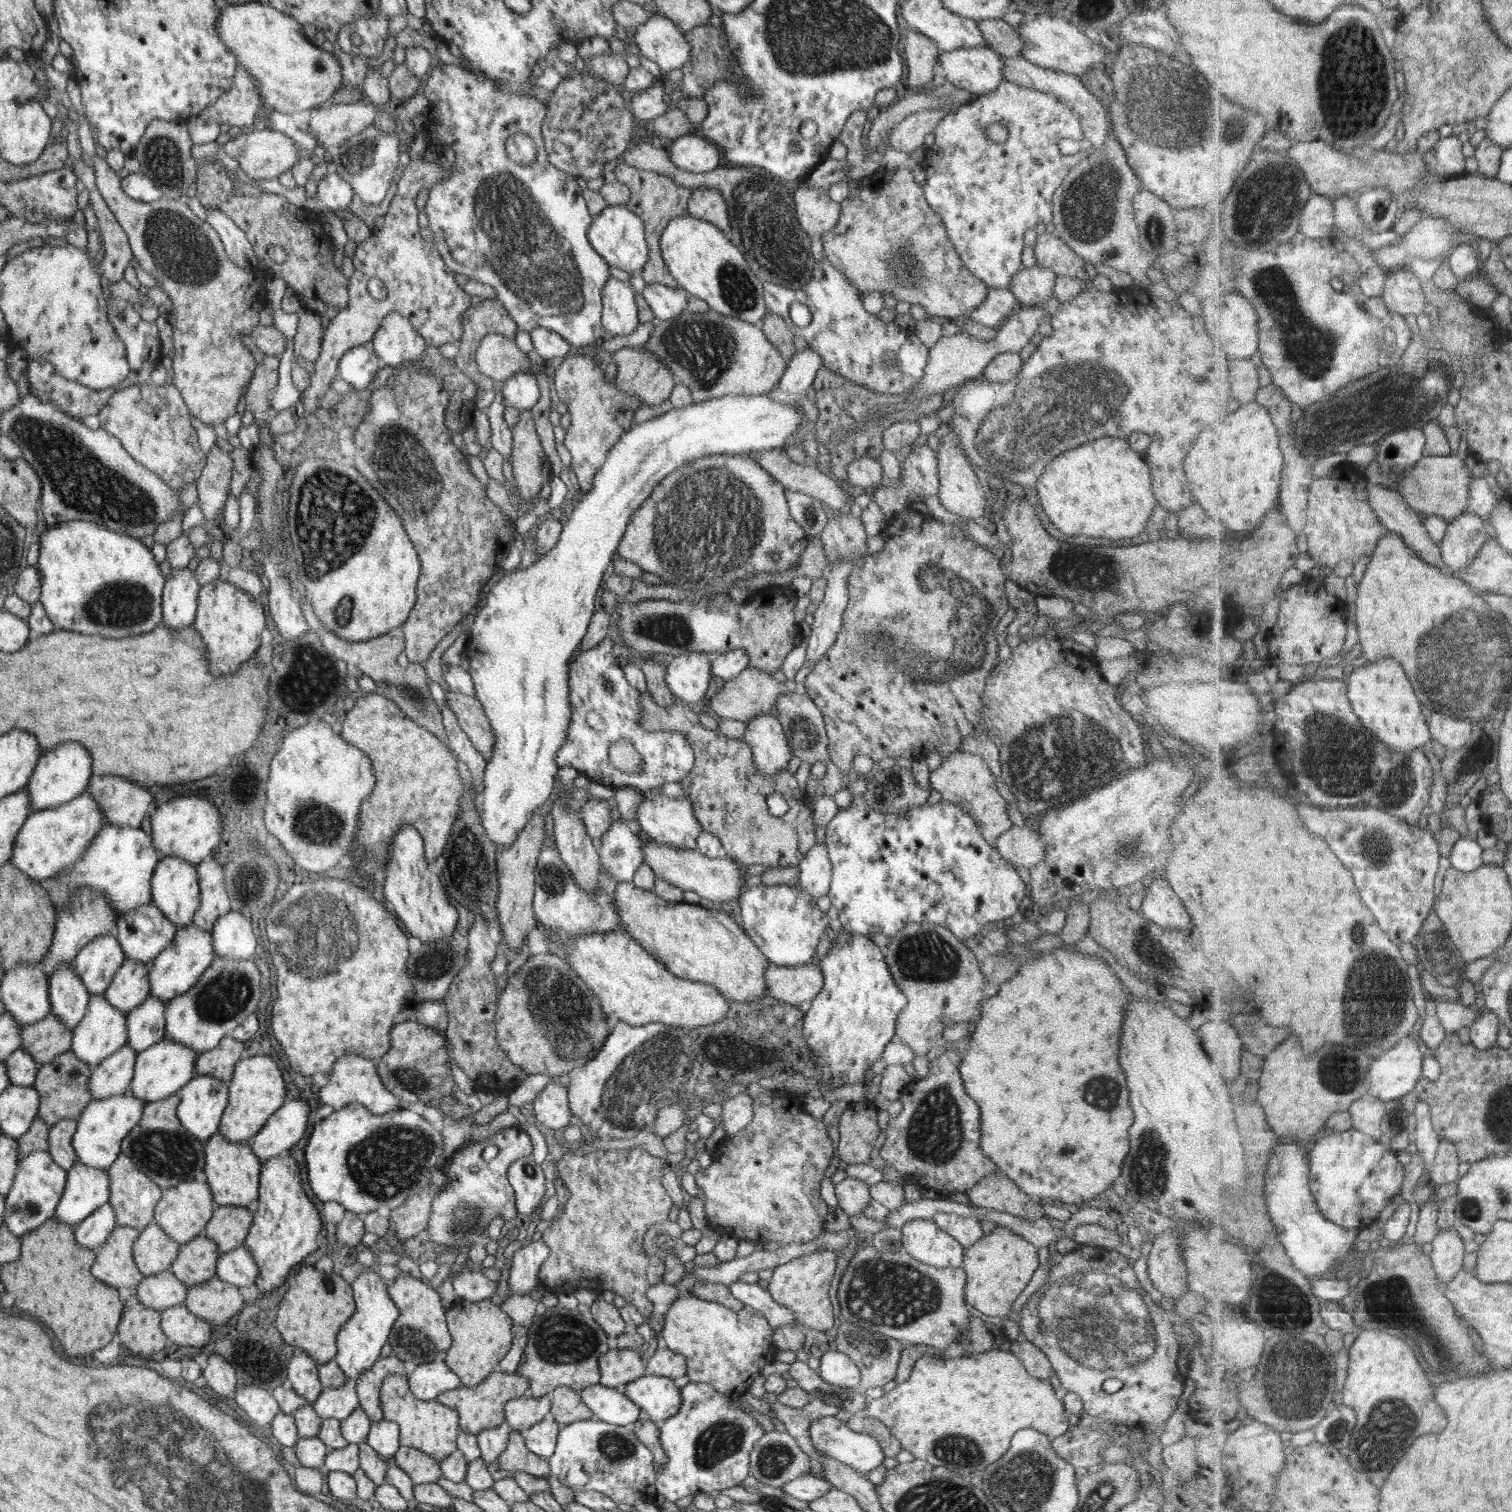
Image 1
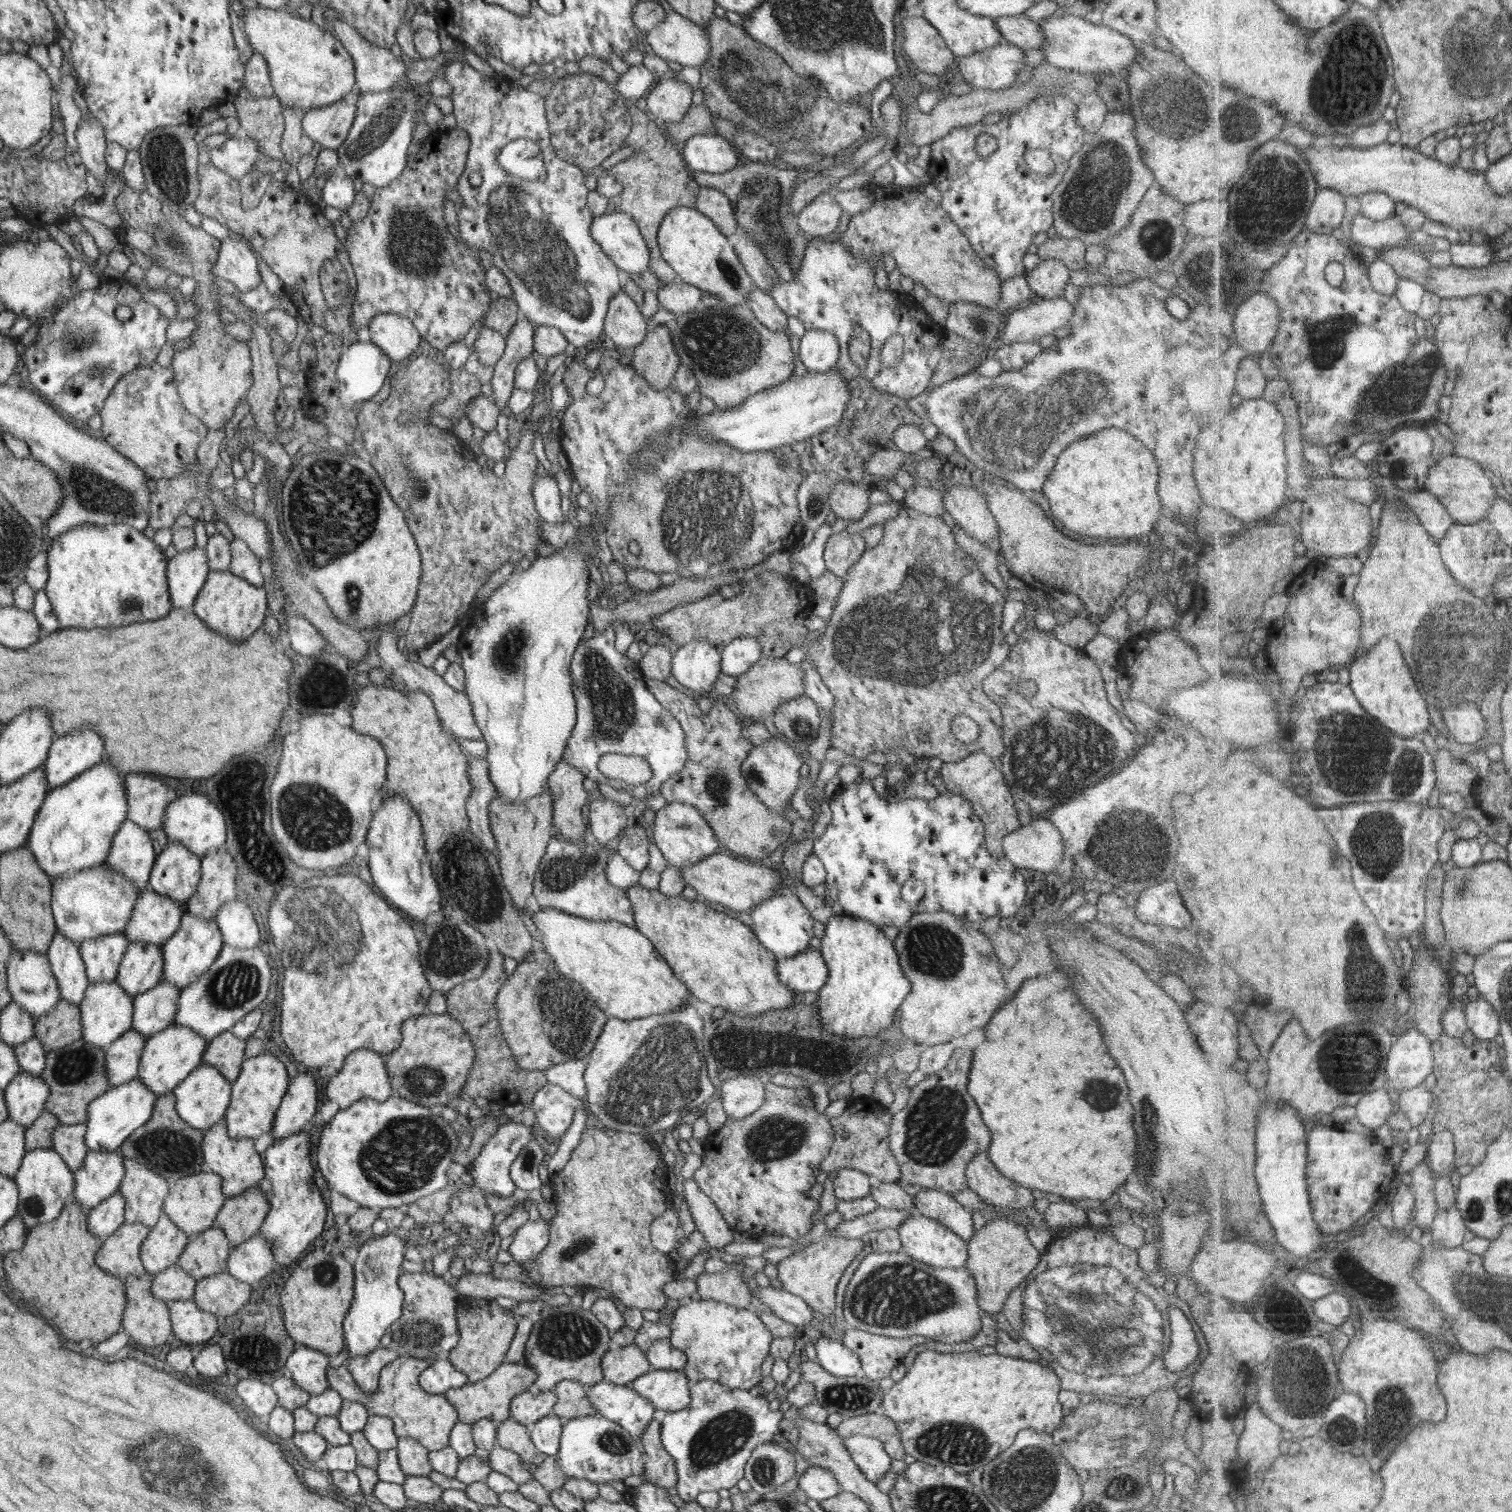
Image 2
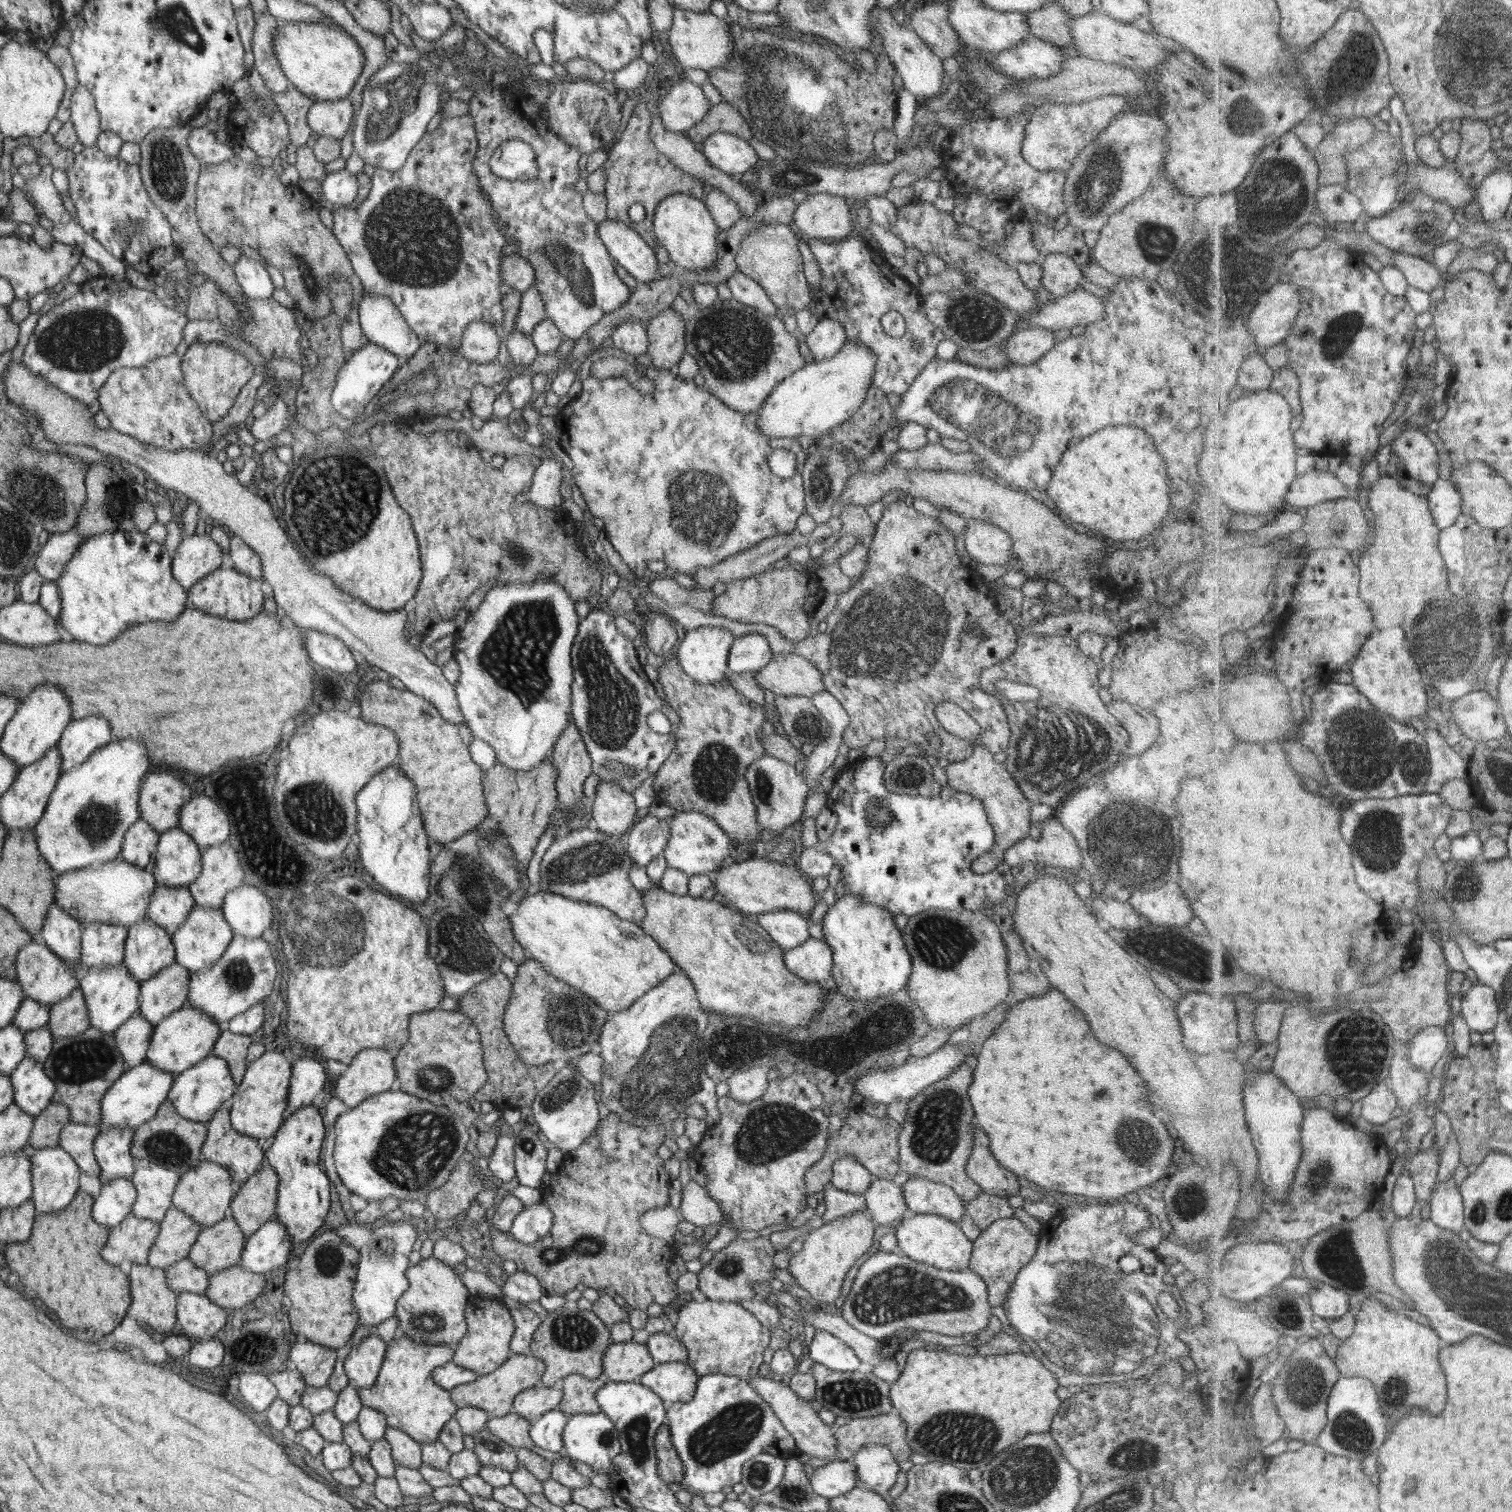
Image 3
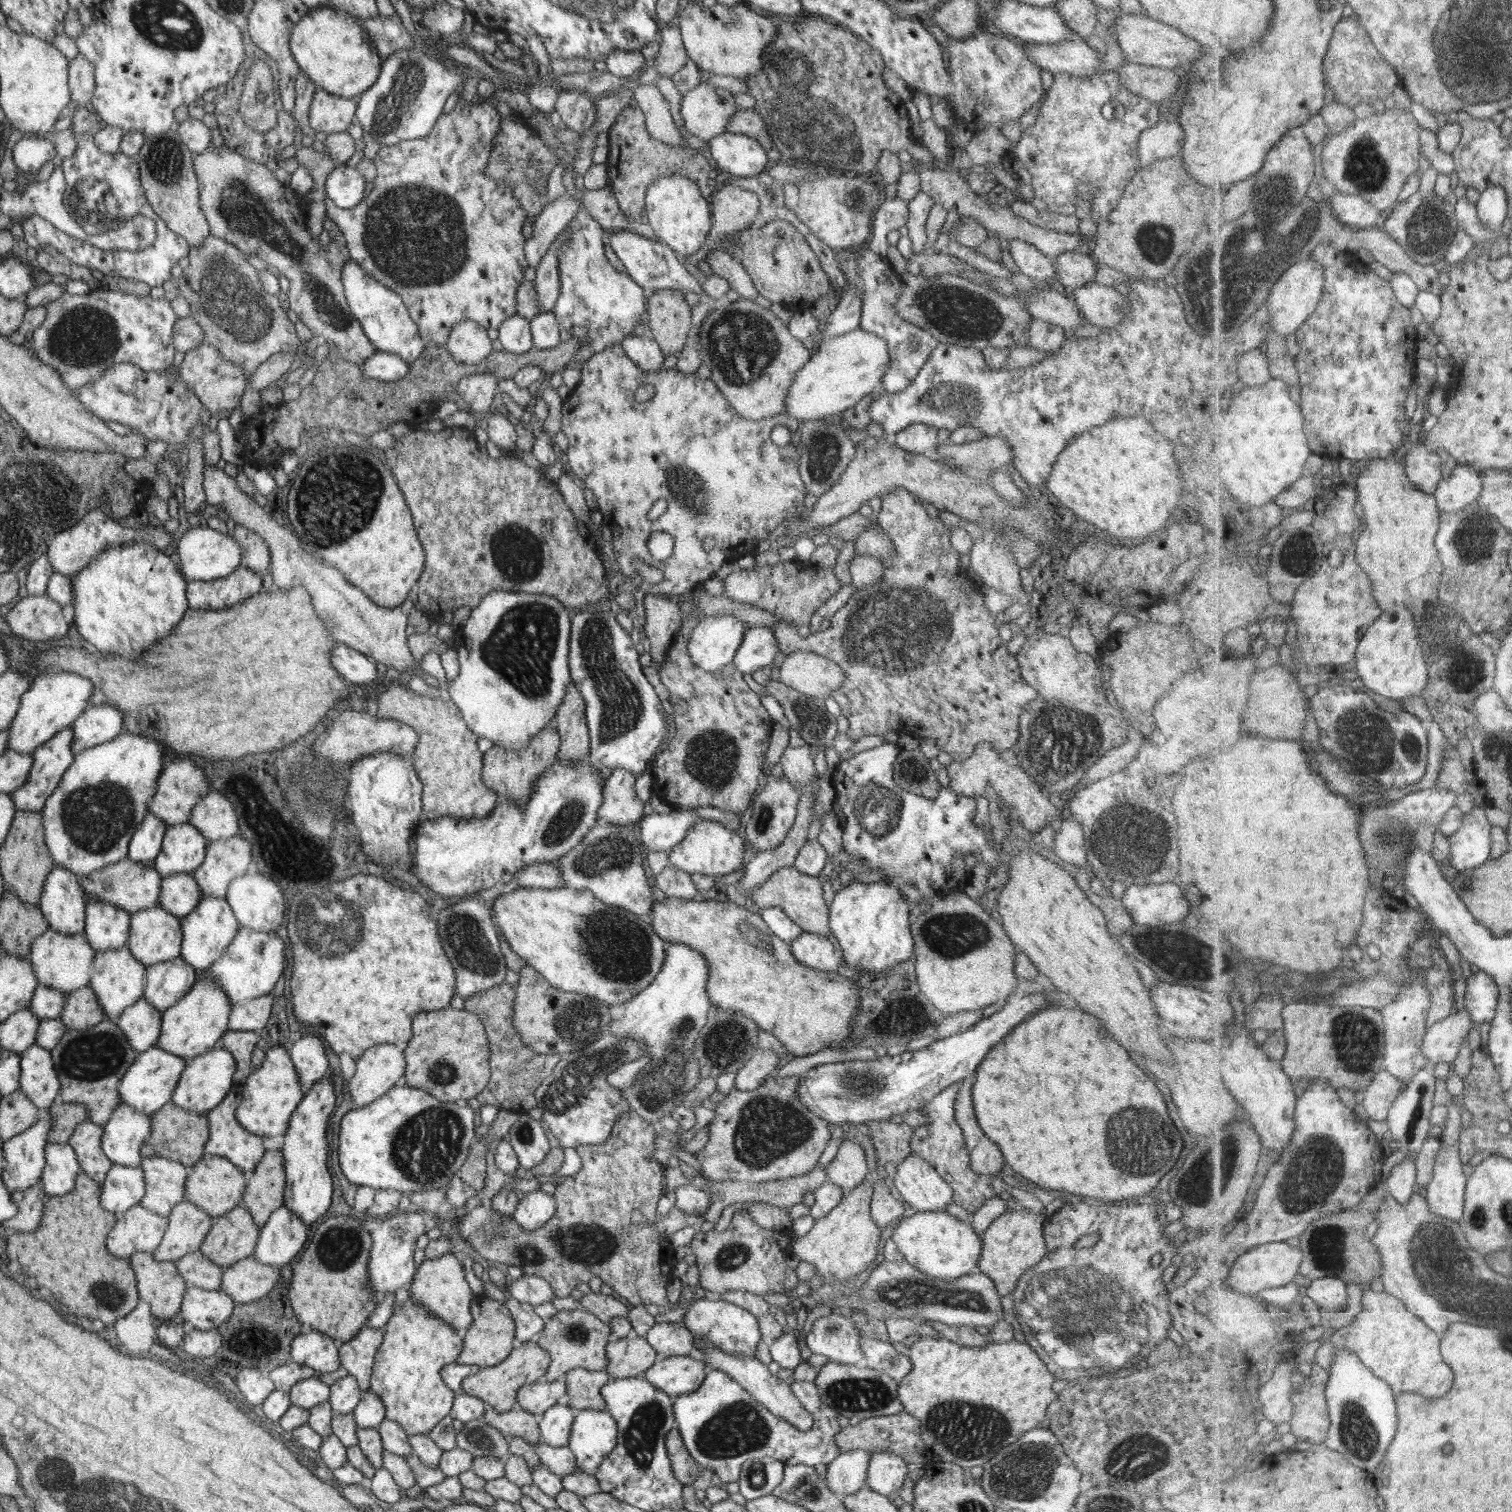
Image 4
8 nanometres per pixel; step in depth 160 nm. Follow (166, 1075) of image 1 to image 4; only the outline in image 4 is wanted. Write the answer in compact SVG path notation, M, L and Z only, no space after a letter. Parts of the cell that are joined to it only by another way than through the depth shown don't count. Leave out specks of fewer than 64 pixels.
M198 971L197 979L184 998L161 1016L161 1037L157 1047L174 1053L182 1060L189 1061L205 1052L213 1051L228 1030L228 1014L232 1014L229 997L220 985L206 972Z

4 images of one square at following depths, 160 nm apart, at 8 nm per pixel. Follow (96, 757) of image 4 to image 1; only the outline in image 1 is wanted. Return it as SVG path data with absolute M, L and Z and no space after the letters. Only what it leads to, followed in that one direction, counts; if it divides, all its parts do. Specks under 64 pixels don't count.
M88 791L58 808L32 811L17 834L12 858L8 861L29 877L42 880L47 891L58 890L56 876L76 864L89 848L89 844L106 825L105 816L97 801Z

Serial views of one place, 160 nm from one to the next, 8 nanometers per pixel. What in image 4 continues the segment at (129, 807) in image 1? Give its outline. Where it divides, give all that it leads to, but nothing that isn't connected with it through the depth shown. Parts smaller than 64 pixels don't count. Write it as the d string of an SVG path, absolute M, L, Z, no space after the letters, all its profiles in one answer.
M170 762L162 776L157 780L157 794L149 803L149 813L155 814L160 820L169 825L177 825L190 822L193 808L208 794L208 780L204 770L190 762Z

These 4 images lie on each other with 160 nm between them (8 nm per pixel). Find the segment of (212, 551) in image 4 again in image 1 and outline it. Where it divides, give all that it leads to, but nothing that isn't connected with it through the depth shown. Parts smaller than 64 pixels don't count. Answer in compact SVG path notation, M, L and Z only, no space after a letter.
M187 567L182 569L172 569L169 577L170 580L165 587L165 615L162 616L162 626L166 625L168 628L171 628L176 632L178 629L192 625L195 621L197 604L200 599L202 586L198 584L195 572Z

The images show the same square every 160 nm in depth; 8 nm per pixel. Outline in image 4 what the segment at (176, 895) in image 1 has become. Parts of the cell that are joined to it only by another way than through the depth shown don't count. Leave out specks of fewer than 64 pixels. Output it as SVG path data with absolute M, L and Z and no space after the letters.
M192 823L170 825L165 832L162 852L151 862L163 878L178 873L190 873L204 862L206 836Z

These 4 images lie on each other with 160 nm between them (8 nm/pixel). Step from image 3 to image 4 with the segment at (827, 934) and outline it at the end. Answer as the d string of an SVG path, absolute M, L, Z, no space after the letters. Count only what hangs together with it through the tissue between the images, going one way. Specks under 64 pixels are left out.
M884 879L868 884L852 881L835 894L829 906L829 925L834 942L843 952L843 960L852 970L858 972L882 972L907 961L914 954L915 942L911 931L911 908L907 898L892 883Z

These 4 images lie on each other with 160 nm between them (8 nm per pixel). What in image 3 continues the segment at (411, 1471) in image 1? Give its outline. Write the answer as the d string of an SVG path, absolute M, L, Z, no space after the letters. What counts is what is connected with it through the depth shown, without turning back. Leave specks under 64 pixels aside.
M388 1426L385 1439L390 1443L396 1465L407 1466L416 1470L423 1464L421 1444L402 1432L401 1429Z

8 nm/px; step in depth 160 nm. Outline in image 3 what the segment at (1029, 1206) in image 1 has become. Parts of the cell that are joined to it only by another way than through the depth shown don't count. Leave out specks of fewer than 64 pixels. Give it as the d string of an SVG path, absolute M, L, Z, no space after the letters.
M978 1124L974 1132L973 1152L965 1171L976 1184L979 1184L984 1193L1007 1198L1020 1193L1018 1179L992 1155L988 1148L988 1138Z

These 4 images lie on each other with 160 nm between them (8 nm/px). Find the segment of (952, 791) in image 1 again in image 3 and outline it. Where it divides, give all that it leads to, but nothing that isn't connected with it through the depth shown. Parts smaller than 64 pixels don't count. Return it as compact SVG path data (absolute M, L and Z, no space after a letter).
M976 745L972 756L960 762L950 763L945 768L948 786L980 800L988 815L989 824L993 826L995 831L993 850L991 848L989 852L971 864L971 868L976 873L988 871L1004 861L1004 850L1011 848L1015 842L1028 838L1030 830L1030 807L1033 804L1030 800L1026 800L1015 778L1008 772L1006 764L994 761L992 756L993 752L990 752L985 746Z

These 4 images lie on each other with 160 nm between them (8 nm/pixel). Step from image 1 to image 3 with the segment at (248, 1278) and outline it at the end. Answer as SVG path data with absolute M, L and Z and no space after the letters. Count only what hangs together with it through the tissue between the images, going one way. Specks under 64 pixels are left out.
M272 1218L247 1238L238 1264L246 1270L265 1275L288 1264L297 1252L287 1228Z

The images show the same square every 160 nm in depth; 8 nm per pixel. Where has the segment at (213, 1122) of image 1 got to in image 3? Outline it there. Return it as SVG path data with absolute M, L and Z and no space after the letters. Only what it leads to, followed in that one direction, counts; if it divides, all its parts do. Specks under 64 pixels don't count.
M210 1054L195 1067L178 1074L176 1082L169 1090L169 1099L173 1101L174 1108L183 1117L206 1123L222 1106L230 1103L236 1090L237 1084L233 1081L228 1062L224 1058Z

